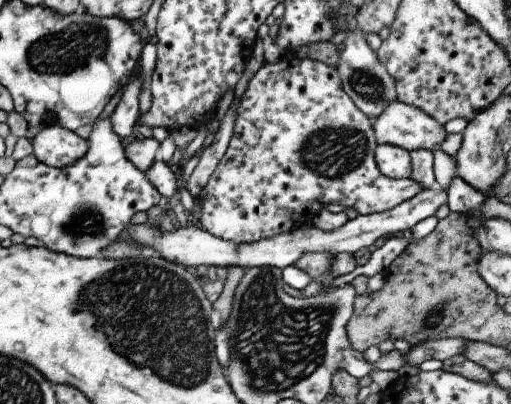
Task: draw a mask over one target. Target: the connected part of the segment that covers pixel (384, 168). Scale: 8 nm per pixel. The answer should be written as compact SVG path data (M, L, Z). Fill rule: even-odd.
M377 144L373 151L377 171L392 179L410 178L412 173L408 151L390 144Z

